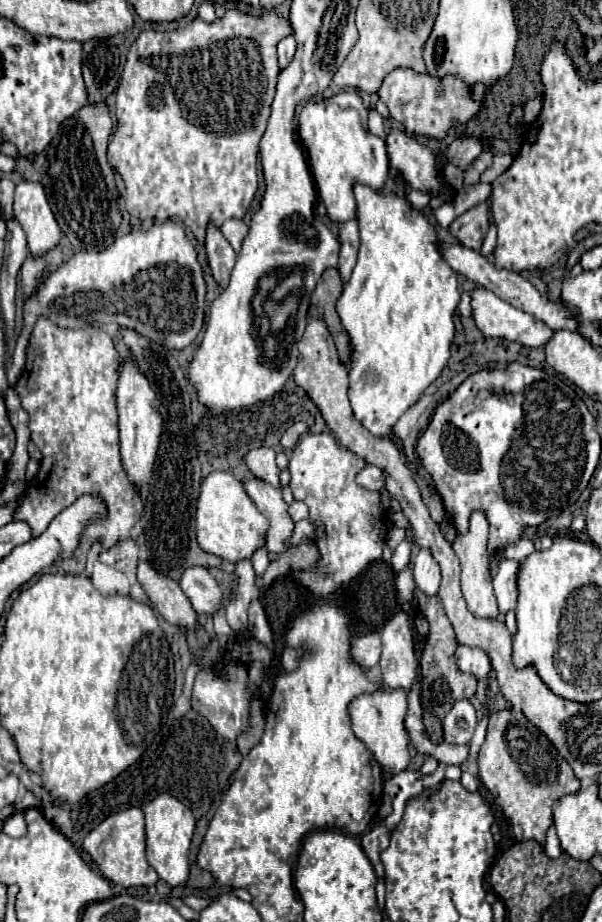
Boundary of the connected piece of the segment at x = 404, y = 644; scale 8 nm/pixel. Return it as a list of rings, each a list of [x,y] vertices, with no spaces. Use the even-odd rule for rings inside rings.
[[[396,612],[382,628],[382,680],[388,688],[404,688],[406,692],[416,682],[418,660],[406,612]]]

